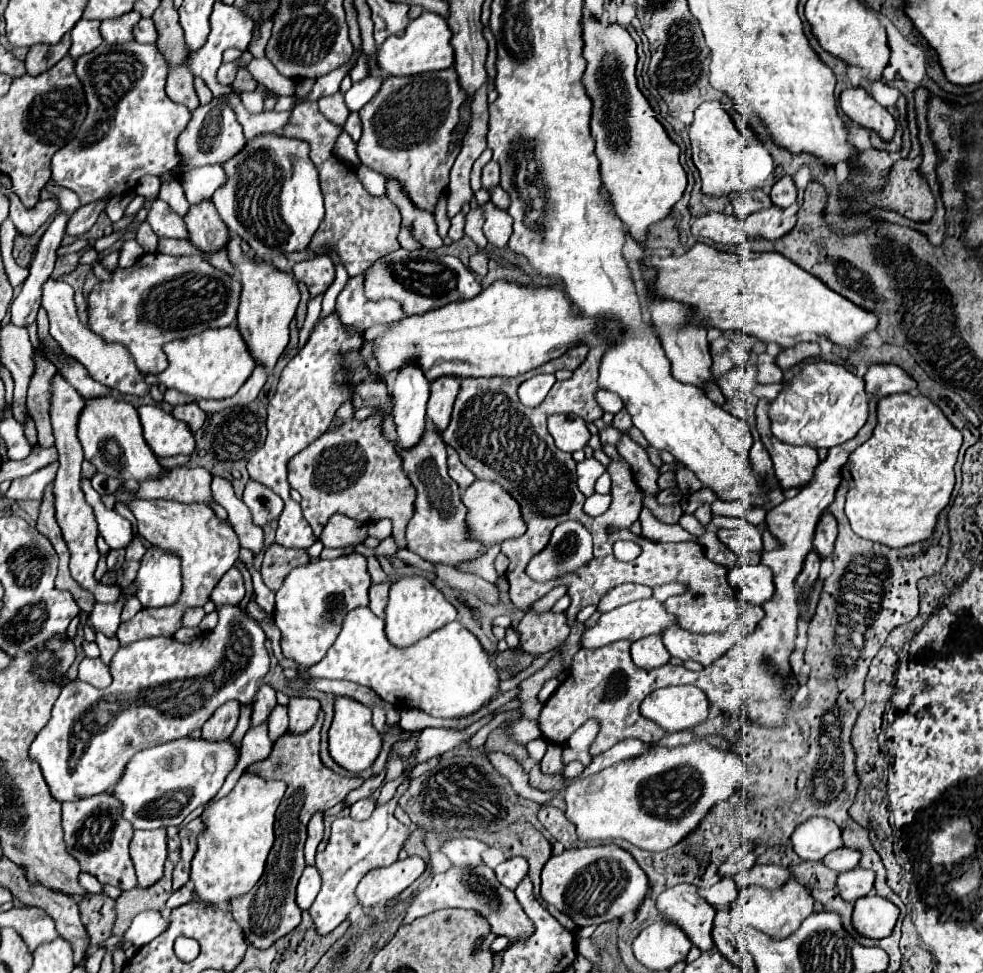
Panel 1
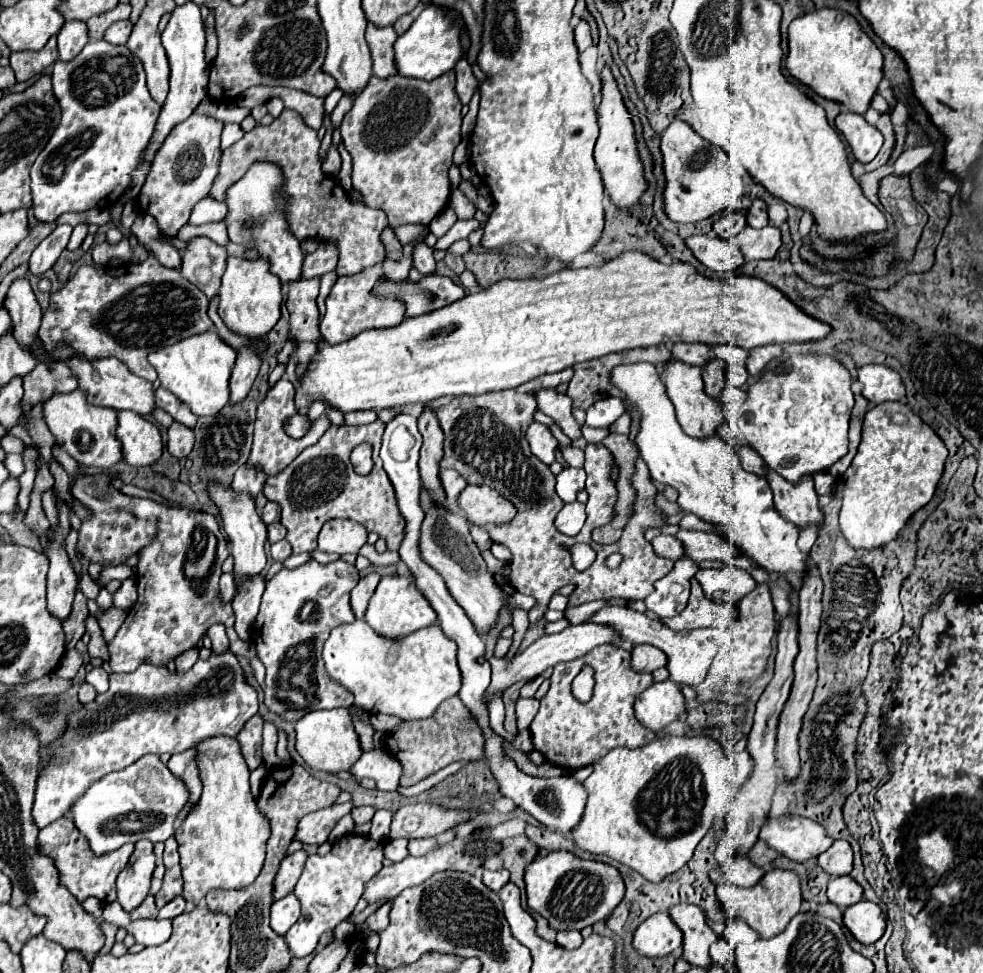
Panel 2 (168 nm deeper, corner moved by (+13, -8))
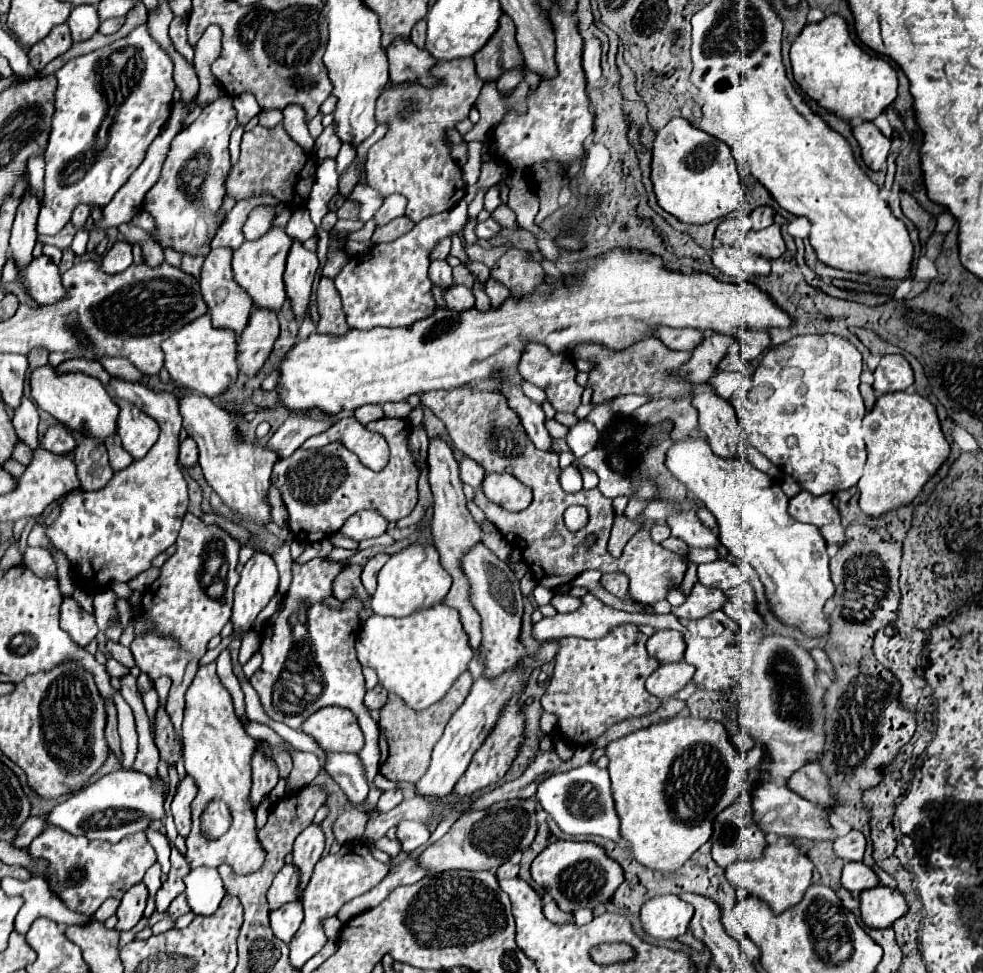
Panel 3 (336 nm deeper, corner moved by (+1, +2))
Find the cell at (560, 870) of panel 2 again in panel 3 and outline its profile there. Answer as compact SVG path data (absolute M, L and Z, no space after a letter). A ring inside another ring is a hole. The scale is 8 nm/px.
M554 841L534 859L532 879L552 895L562 911L574 913L582 907L596 909L600 903L608 903L624 881L624 869L594 843Z

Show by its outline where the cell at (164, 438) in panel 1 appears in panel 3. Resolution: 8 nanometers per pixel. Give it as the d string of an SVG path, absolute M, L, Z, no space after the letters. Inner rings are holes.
M114 399L120 407L120 417L118 417L118 435L122 439L122 447L134 457L142 459L152 445L158 441L160 425L148 417L144 411L140 411L134 403Z

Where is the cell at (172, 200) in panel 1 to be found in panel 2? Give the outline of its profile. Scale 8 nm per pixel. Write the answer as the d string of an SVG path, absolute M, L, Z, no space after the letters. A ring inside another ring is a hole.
M220 221L220 223L204 223L204 225L186 225L180 235L180 239L188 241L188 239L194 239L194 237L208 237L212 241L216 241L218 245L228 245L228 235L226 235L226 223Z

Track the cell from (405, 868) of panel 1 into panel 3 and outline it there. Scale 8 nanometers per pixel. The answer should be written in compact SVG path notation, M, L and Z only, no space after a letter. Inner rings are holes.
M526 799L500 801L488 809L474 811L460 817L442 839L430 843L420 853L418 865L428 873L440 873L448 869L470 869L470 871L488 869L490 871L506 863L514 851L526 849L534 837L536 837L534 803Z

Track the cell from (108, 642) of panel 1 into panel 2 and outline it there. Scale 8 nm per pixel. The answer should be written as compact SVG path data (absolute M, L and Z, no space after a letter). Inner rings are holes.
M94 667L94 669L86 675L86 681L88 681L90 685L94 685L94 689L96 689L98 693L108 691L108 673L106 673L104 667Z

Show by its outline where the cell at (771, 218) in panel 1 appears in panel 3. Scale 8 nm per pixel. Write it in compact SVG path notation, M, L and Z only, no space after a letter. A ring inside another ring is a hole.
M772 223L766 229L760 229L760 231L750 231L742 239L742 247L756 255L772 257L772 259L780 257L786 251L786 245L784 245L784 239L780 233L780 225L776 225L776 223Z

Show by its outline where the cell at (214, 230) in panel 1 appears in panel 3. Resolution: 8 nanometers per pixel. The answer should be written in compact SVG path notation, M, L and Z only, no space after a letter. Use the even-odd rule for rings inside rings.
M218 247L212 249L202 265L202 273L200 273L200 287L202 287L202 297L208 305L208 313L212 315L212 325L214 327L226 327L226 329L234 329L236 335L240 337L242 329L248 323L250 311L252 311L252 299L250 295L238 287L238 283L232 279L232 269L230 269L230 259L232 259L232 249L228 247Z

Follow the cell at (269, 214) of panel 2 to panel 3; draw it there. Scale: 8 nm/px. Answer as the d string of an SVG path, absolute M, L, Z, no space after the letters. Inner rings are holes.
M294 239L290 253L288 253L288 261L286 261L284 285L286 285L286 295L292 301L298 321L302 321L308 309L308 299L312 293L316 269L318 269L316 253L310 253L308 249L304 249L302 241Z

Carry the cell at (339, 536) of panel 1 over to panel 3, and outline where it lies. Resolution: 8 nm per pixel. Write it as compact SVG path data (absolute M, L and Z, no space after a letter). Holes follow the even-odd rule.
M360 511L360 513L354 513L352 517L348 517L348 521L340 529L340 533L354 541L364 541L370 537L380 537L386 531L386 525L388 525L388 521L380 513Z

